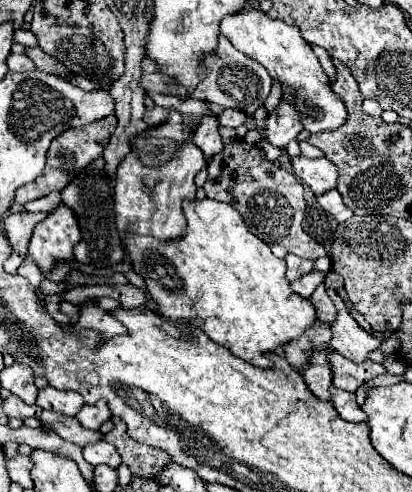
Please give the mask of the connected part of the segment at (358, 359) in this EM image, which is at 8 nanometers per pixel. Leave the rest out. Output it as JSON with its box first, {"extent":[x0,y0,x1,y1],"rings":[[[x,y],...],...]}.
{"extent":[328,291,382,363],"rings":[[[328,291],[330,299],[334,301],[336,309],[338,309],[338,317],[332,325],[332,341],[330,347],[334,351],[338,351],[340,355],[344,355],[346,359],[354,361],[354,363],[362,363],[368,359],[368,355],[376,349],[380,349],[382,341],[368,335],[356,321],[354,317],[348,313],[342,297],[336,291]]]}

